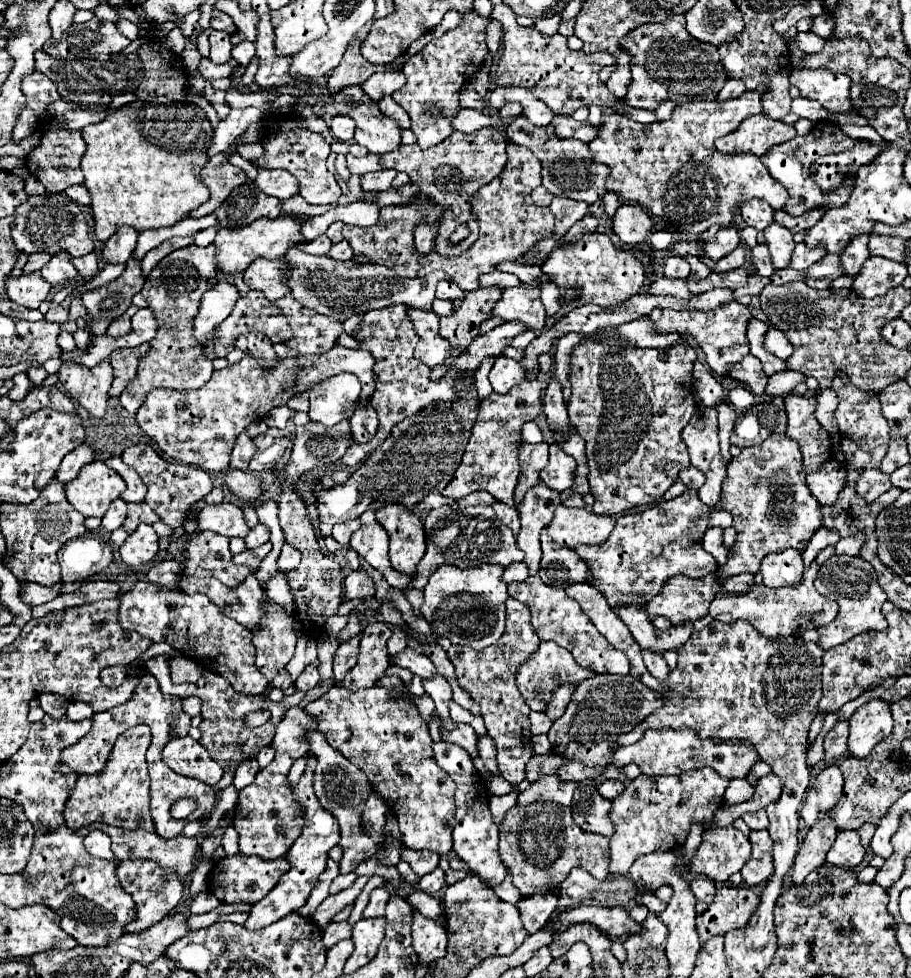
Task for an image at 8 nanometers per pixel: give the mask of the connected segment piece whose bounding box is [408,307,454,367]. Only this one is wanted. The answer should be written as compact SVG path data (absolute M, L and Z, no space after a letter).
M408 307L408 315L420 337L414 357L428 367L442 365L454 353L454 347L439 335L439 316L434 311L424 311L418 307Z

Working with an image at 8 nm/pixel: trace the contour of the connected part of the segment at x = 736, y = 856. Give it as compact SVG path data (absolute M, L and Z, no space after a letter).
M718 827L710 829L710 833L704 833L694 861L688 863L688 871L702 873L714 881L728 881L730 875L738 873L746 865L746 859L750 859L750 841L744 835L734 835L734 827Z

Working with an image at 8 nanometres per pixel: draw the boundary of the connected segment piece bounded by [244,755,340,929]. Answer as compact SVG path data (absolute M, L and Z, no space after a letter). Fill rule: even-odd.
M308 755L306 757L306 771L302 773L298 785L292 789L294 793L294 799L296 803L302 807L302 819L304 819L304 827L302 827L302 833L300 837L292 843L292 847L288 849L286 853L286 861L290 863L290 869L280 877L280 881L276 883L276 887L262 899L258 901L244 927L246 929L264 929L268 925L272 925L274 921L298 911L310 897L310 891L314 889L314 885L318 883L318 877L320 873L326 869L326 859L328 859L328 851L338 845L340 841L340 829L338 829L338 821L318 805L318 799L314 795L314 789L312 789L312 777L314 777L314 767L316 767L316 757L314 755Z

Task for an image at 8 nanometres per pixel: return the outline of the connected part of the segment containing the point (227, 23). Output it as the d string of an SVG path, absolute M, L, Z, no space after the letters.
M212 11L212 29L220 29L220 31L226 31L226 33L236 33L236 25L234 25L234 21L226 15L226 13L222 13L222 11Z

